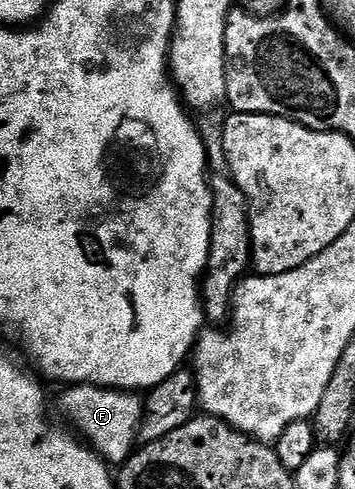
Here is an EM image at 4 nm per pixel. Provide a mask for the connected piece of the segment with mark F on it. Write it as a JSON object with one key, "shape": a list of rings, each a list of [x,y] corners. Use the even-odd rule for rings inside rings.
{"shape":[[[76,383],[64,391],[67,392],[60,397],[59,407],[67,414],[66,422],[82,436],[92,451],[101,456],[104,463],[115,469],[122,468],[137,447],[139,428],[145,414],[144,400],[139,400],[140,396],[130,391],[95,387],[92,383]]]}

